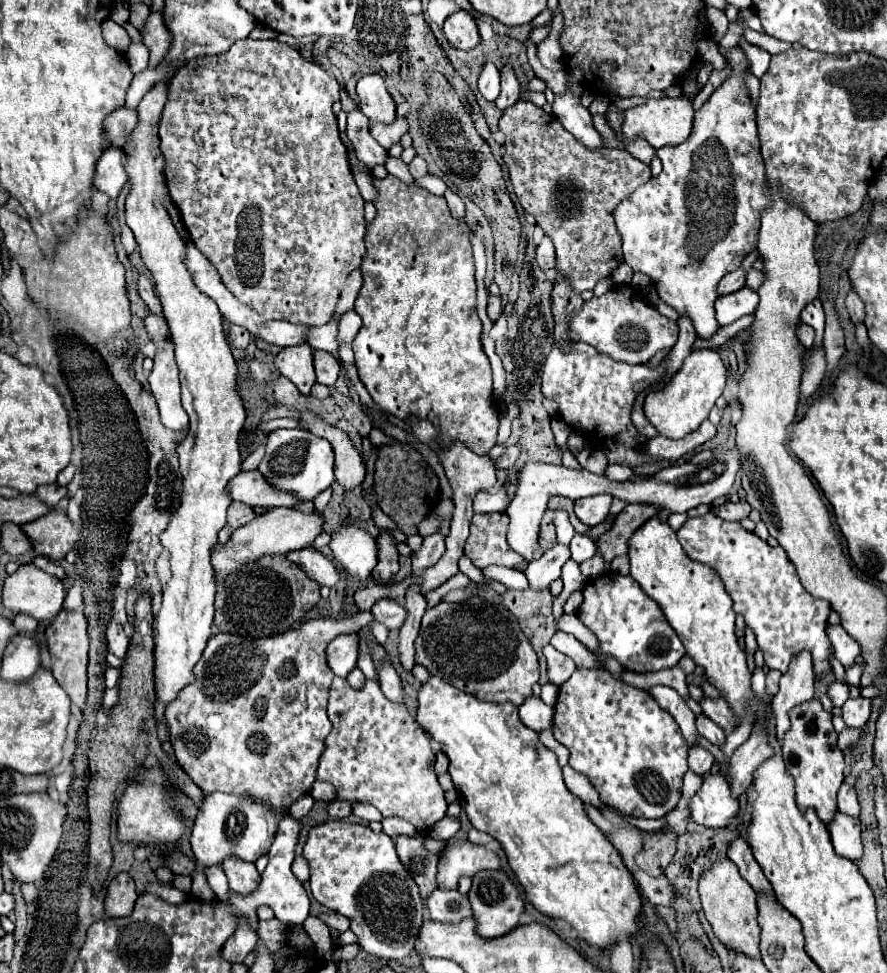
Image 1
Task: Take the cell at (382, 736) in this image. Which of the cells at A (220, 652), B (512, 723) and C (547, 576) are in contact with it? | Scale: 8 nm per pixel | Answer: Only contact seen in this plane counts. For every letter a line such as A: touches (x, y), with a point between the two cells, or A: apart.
A: touches (331, 726)
B: touches (424, 729)
C: apart

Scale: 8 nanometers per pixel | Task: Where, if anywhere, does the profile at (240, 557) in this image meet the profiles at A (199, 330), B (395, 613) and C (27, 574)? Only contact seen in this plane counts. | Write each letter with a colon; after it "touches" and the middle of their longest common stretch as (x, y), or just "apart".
A: touches (213, 565)
B: apart
C: apart

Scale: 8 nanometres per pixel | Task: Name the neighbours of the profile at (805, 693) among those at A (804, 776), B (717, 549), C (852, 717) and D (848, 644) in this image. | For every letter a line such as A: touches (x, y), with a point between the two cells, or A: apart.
A: touches (789, 717)
B: touches (810, 661)
C: apart
D: apart

